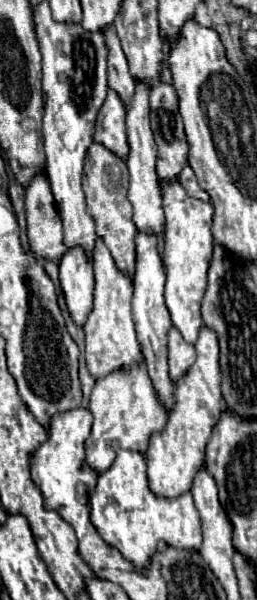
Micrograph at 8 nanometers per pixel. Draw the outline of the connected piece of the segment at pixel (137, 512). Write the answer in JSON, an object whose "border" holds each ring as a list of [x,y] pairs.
{"border":[[[121,450],[115,462],[111,464],[111,468],[99,474],[95,498],[91,498],[91,524],[95,526],[95,530],[107,544],[115,546],[123,554],[125,560],[131,560],[139,568],[145,568],[149,564],[149,558],[155,552],[155,546],[159,542],[165,542],[177,548],[199,548],[201,546],[201,522],[199,522],[199,512],[193,504],[191,492],[183,492],[177,498],[155,496],[147,486],[145,458],[141,452],[133,452],[133,450]]]}

